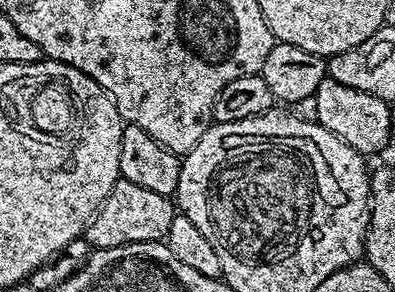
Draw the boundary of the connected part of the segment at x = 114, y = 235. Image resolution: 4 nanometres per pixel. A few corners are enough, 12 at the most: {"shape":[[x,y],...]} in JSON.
{"shape":[[121,178],[88,224],[92,249],[162,241],[176,205]]}

